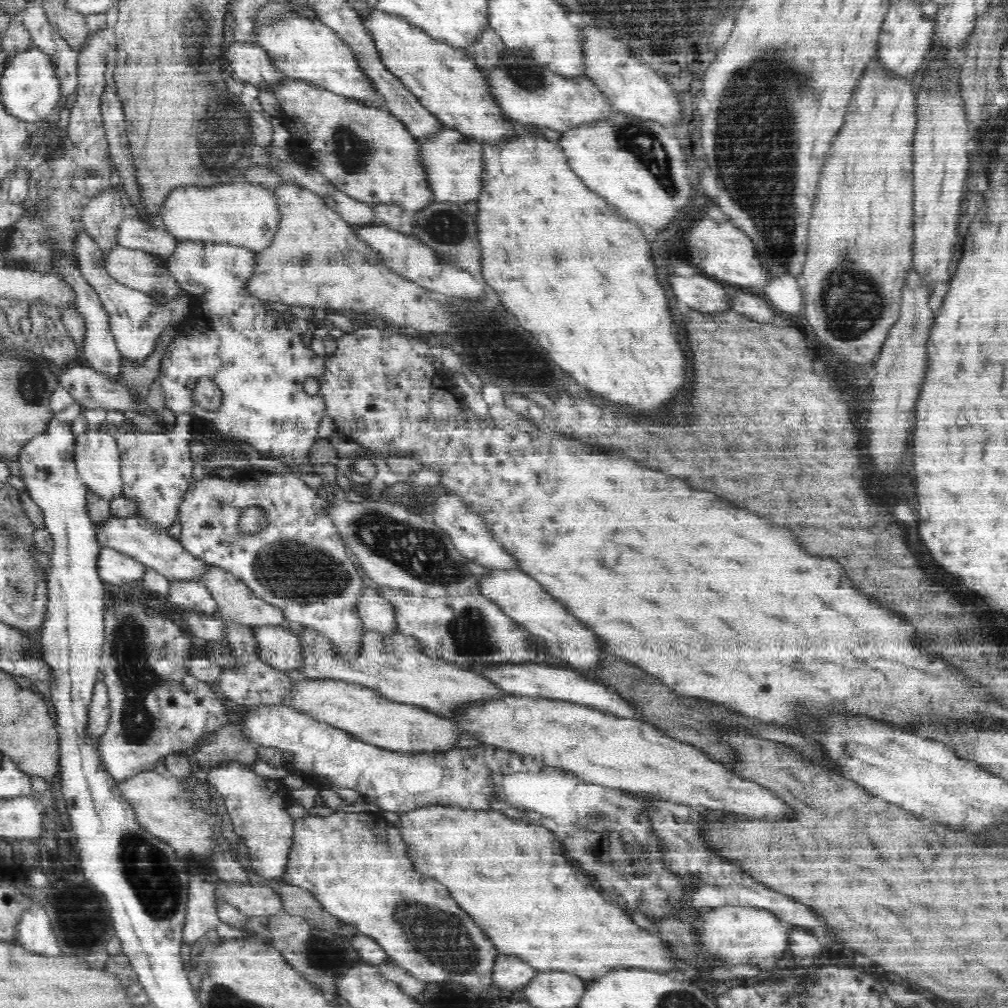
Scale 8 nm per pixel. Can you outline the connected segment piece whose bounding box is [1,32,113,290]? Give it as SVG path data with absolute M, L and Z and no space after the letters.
M97 32L80 50L76 88L78 96L69 115L70 140L66 142L66 154L58 154L56 158L41 163L32 171L28 182L28 196L22 204L24 212L21 212L9 226L8 237L1 252L1 260L5 262L5 266L15 270L51 274L59 278L62 284L68 285L69 290L73 288L60 273L58 262L62 258L72 258L71 266L80 271L76 250L81 235L85 233L81 219L82 211L93 199L113 189L106 153L108 137L99 105L101 90L105 83L107 48L108 44Z

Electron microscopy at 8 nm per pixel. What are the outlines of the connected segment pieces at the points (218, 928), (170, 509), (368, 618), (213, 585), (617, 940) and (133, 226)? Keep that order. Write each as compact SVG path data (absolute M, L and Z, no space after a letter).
M189 877L188 910L184 923L184 943L193 944L206 933L214 930L221 940L250 936L250 929L241 930L222 920L217 913L217 893L220 882Z
M178 416L176 426L163 435L144 432L135 426L128 432L118 432L115 436L121 456L124 490L122 495L138 499L138 512L150 517L154 524L169 529L179 512L179 504L184 500L191 484L193 461L190 459L192 435L197 431L190 416Z
M371 585L358 604L358 613L366 630L392 636L399 630L396 609L390 599L380 595L377 587Z
M214 566L202 580L208 585L208 589L212 591L212 597L218 601L217 616L220 616L226 623L240 624L254 631L266 628L266 626L281 627L286 622L287 618L284 609L254 596L250 588L220 567Z
M438 806L406 811L398 827L402 828L416 867L444 882L460 906L478 916L478 924L494 936L492 941L498 944L501 954L520 957L539 971L568 971L589 982L628 966L662 974L682 970L680 957L668 939L640 928L630 912L610 904L594 886L580 882L576 864L564 854L562 842L550 830L506 820L497 812Z
M139 217L124 219L120 228L120 246L148 251L164 260L175 254L180 242L184 242L174 236L166 225L148 223Z

